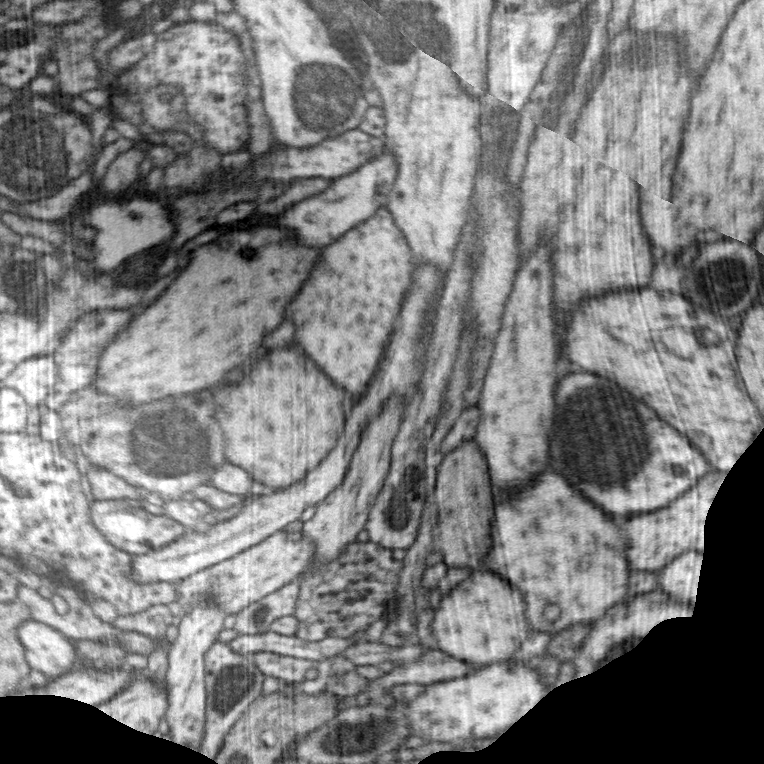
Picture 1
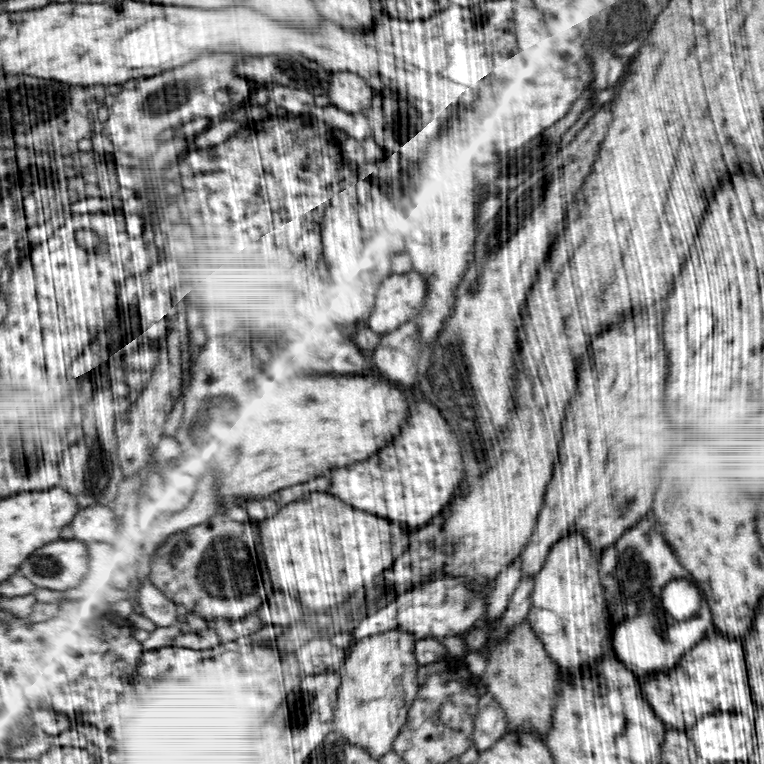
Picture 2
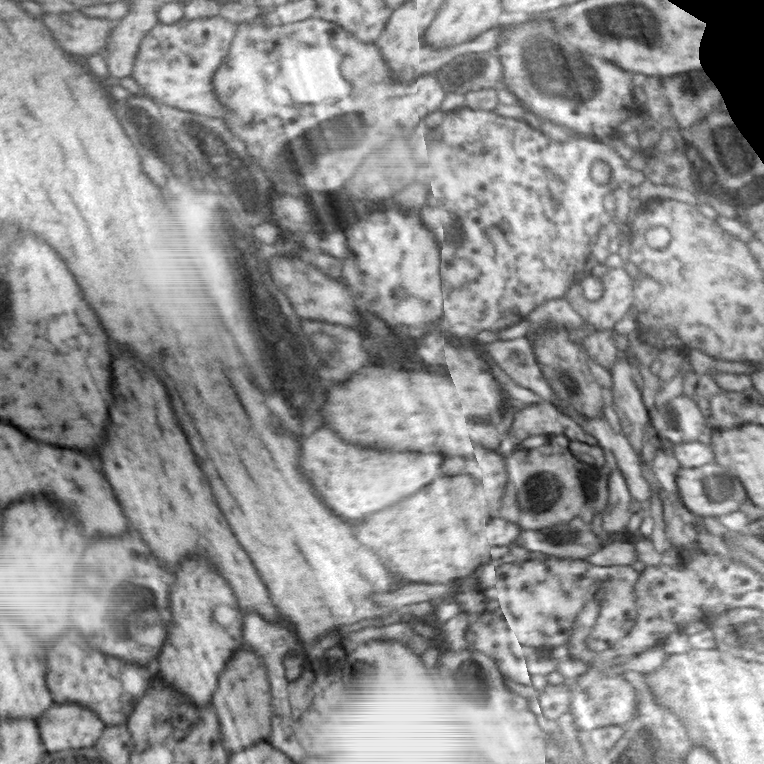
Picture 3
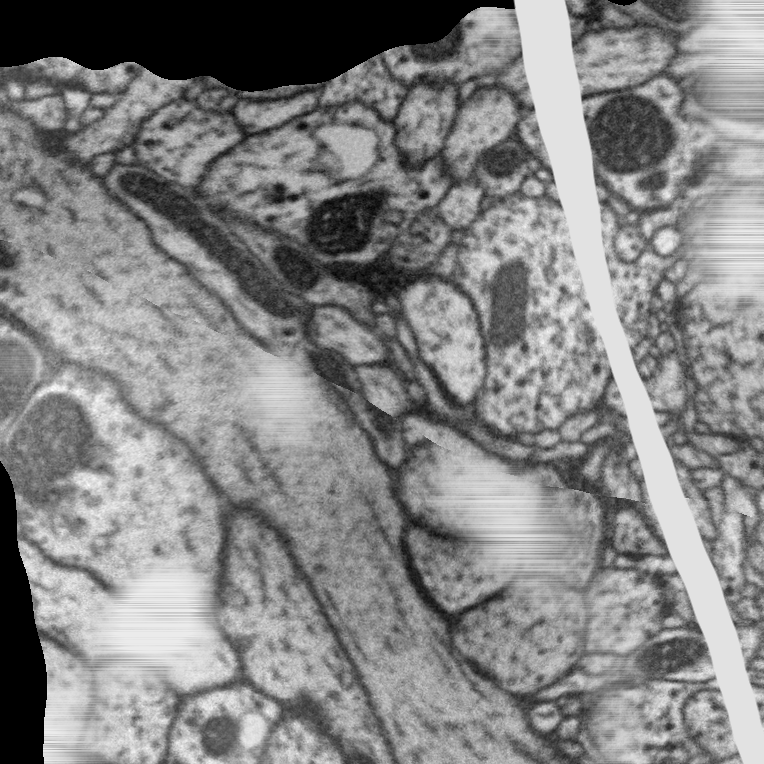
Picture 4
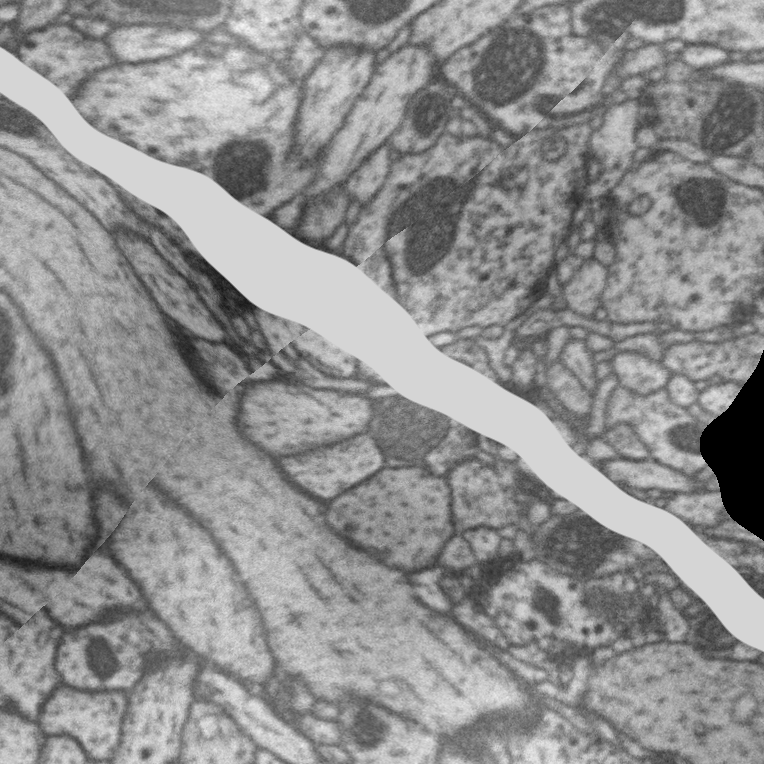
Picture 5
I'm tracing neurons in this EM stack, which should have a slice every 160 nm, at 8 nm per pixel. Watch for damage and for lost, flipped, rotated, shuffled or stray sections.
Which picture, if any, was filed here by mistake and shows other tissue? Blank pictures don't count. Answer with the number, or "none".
none

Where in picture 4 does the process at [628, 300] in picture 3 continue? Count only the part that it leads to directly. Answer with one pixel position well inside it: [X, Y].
[668, 391]

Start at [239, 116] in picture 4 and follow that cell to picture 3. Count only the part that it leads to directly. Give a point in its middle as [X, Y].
[303, 8]

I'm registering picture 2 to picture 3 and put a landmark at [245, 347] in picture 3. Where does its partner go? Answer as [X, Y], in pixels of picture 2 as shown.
[490, 355]

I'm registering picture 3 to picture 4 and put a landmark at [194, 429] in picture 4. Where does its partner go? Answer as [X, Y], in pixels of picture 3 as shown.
[114, 332]

